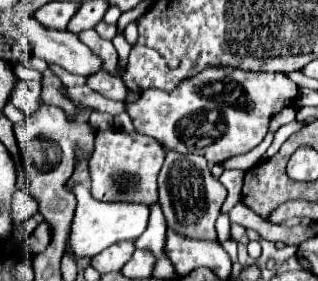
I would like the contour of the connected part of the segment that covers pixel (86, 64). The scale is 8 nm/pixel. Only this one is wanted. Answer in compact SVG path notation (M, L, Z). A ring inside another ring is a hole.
M35 18L17 20L17 26L29 38L33 56L43 58L47 64L57 64L67 72L81 76L91 76L103 70L103 60L83 42L79 42L79 38L69 30L61 30L63 38L51 38L51 30L39 26Z

